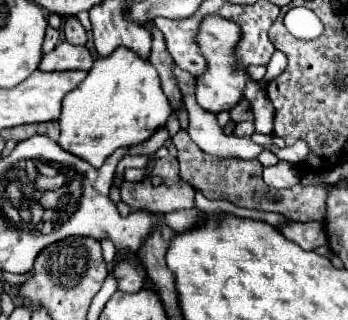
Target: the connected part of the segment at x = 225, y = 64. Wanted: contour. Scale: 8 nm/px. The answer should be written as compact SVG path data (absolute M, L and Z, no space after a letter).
M210 16L204 18L200 32L198 32L198 44L204 52L204 58L208 62L208 70L202 78L196 80L196 100L198 104L208 110L208 112L222 112L222 110L230 110L242 96L244 96L244 84L250 78L246 74L246 70L236 72L236 62L232 58L232 50L236 46L240 38L240 30L234 22L222 18L222 16Z

